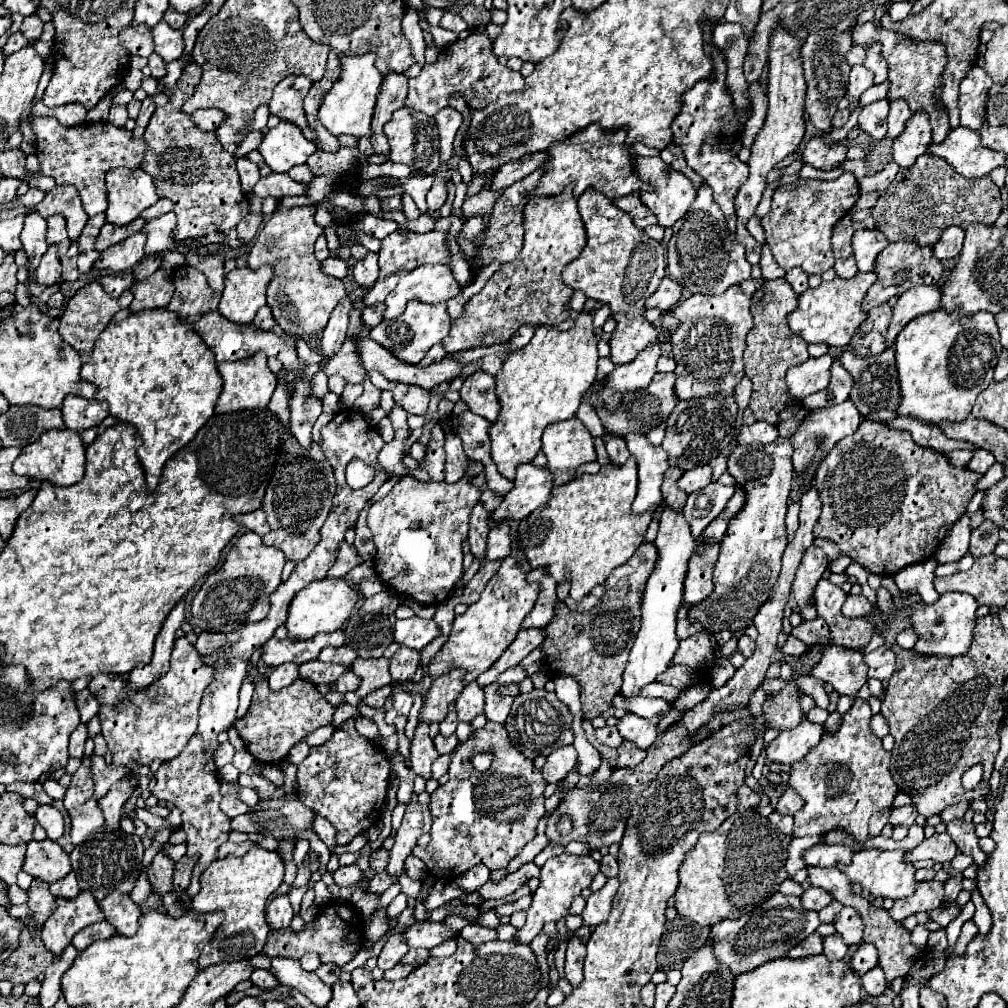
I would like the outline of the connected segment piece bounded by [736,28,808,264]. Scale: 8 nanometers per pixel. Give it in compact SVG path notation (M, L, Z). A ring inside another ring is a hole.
M776 28L770 34L770 50L768 50L768 66L770 66L770 80L768 80L768 116L764 122L764 128L756 136L756 142L752 146L752 156L750 156L750 176L748 180L740 186L738 196L736 196L736 240L746 246L746 256L750 264L760 262L762 246L750 236L746 230L748 218L756 212L756 206L762 198L762 192L766 188L766 174L786 156L794 154L798 150L798 144L804 138L806 124L804 124L804 100L806 100L806 80L802 72L802 58L800 58L800 48L802 42L790 34L784 28Z

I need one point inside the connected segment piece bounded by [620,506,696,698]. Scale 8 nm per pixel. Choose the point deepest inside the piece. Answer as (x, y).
(655, 645)

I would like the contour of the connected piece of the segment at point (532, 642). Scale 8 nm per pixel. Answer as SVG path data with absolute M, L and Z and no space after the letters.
M526 628L526 630L522 630L520 636L508 646L508 652L504 652L504 656L500 656L500 660L496 664L492 664L492 668L488 668L484 674L480 674L476 682L482 688L492 684L492 682L496 682L496 678L504 670L520 664L534 648L538 648L544 642L544 638L546 638L546 630L544 628Z

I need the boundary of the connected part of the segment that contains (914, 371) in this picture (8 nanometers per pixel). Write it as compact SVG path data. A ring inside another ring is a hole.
M942 308L910 320L898 334L894 346L902 390L898 414L922 420L924 424L964 420L976 396L992 382L994 368L1004 350L992 314L978 312L960 316Z

